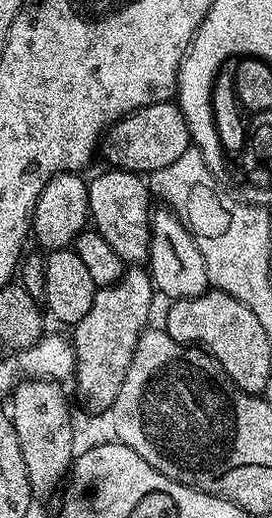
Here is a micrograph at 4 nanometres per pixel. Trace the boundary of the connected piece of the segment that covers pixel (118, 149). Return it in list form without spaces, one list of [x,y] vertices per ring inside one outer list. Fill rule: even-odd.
[[[176,102],[147,105],[130,115],[124,115],[112,124],[99,143],[100,158],[105,158],[110,168],[138,173],[152,173],[171,165],[191,146],[187,121]]]

